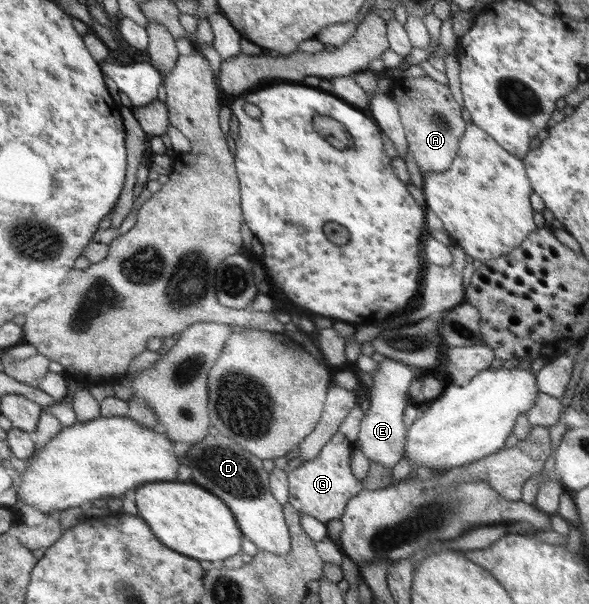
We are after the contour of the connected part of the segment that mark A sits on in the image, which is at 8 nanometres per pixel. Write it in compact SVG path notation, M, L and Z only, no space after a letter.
M427 76L399 78L395 79L395 84L391 87L389 95L391 99L393 99L393 103L397 106L408 150L415 158L421 173L435 173L447 170L457 155L460 138L463 137L465 131L465 121L461 118L461 115L459 115L459 105L453 101L453 97L451 97L449 89L447 89L447 85L441 85Z

